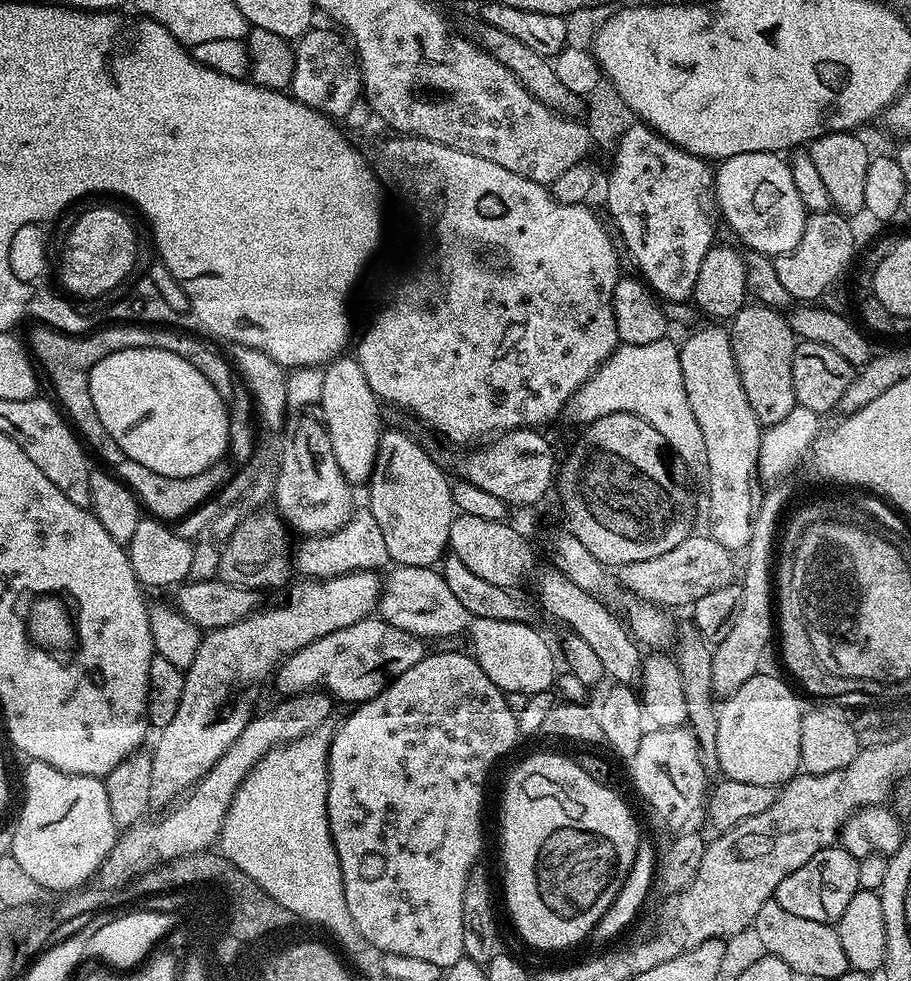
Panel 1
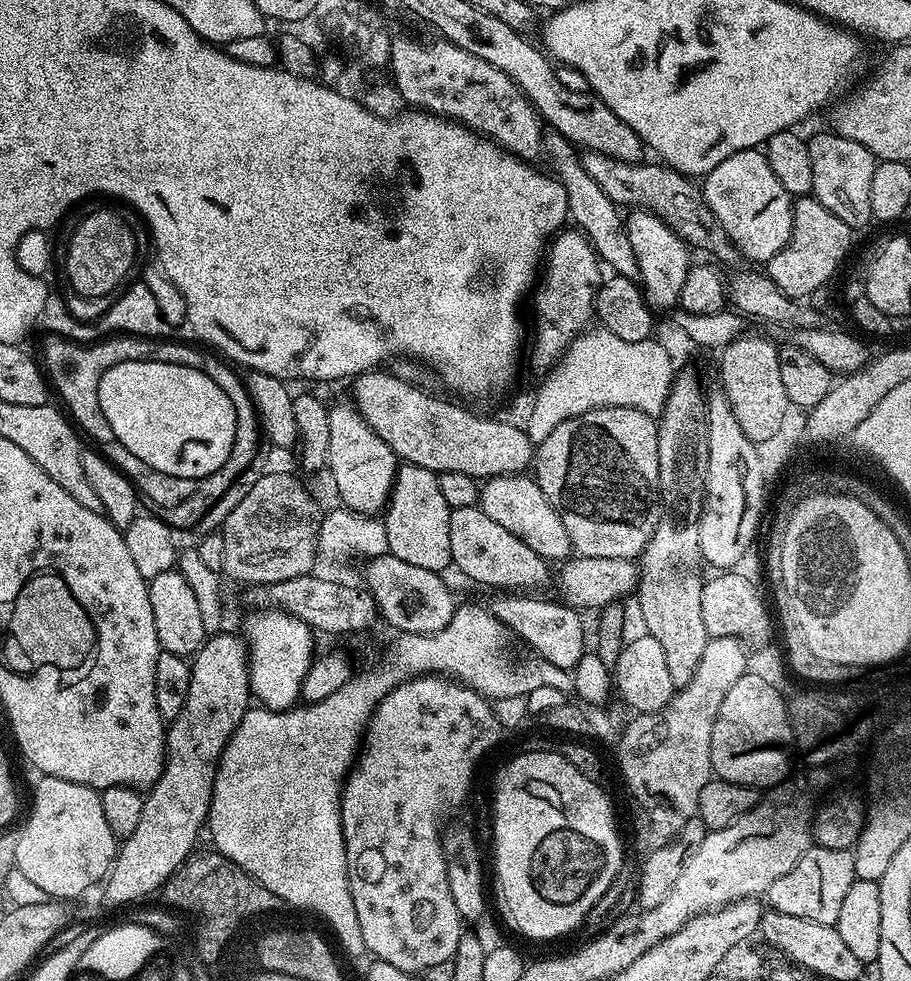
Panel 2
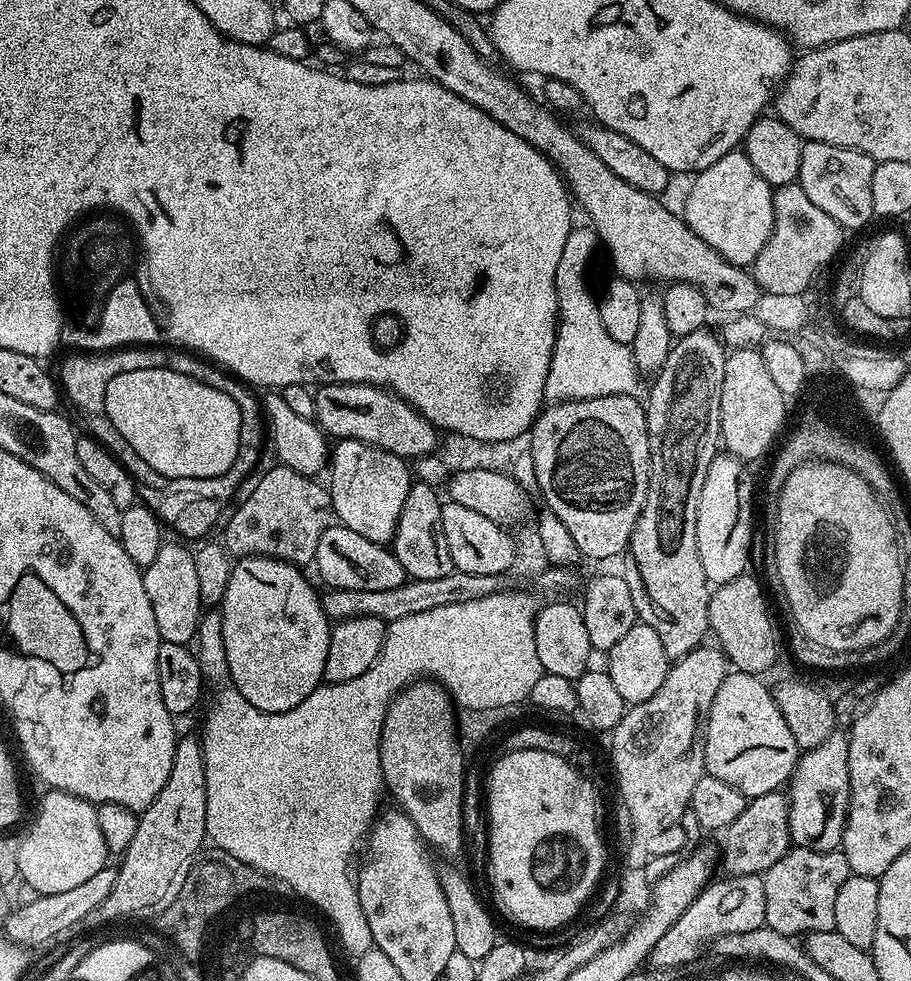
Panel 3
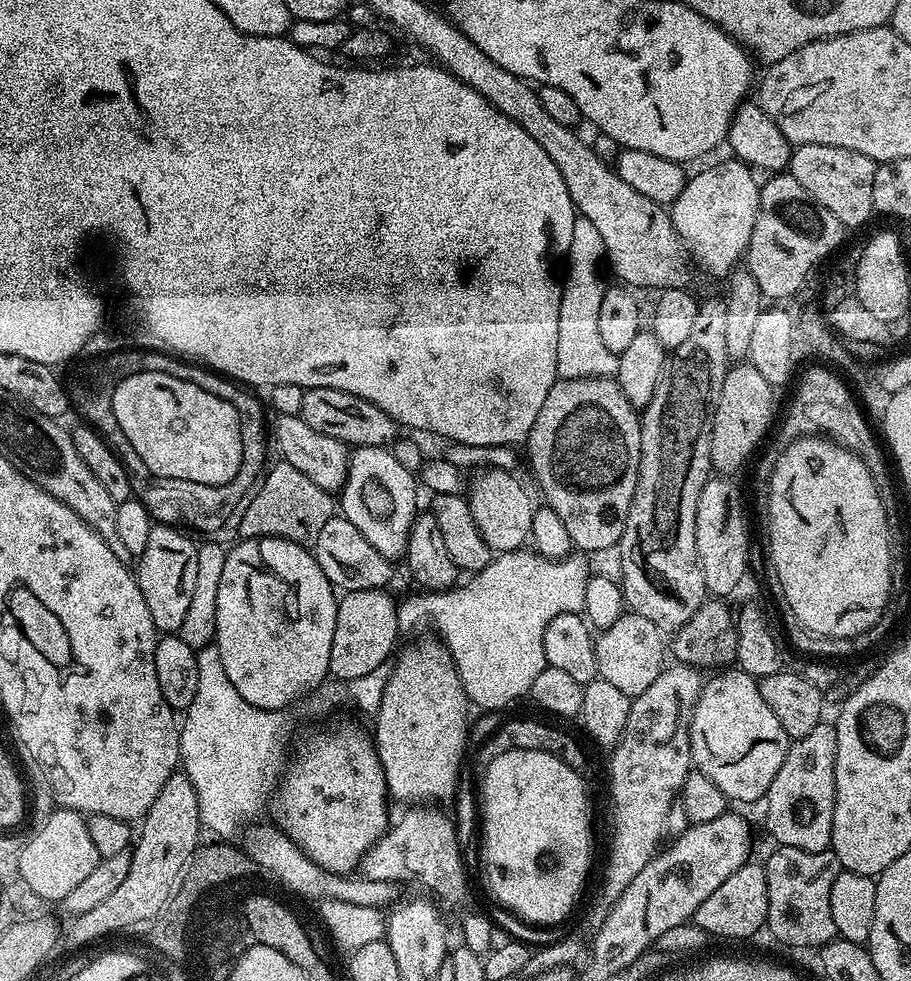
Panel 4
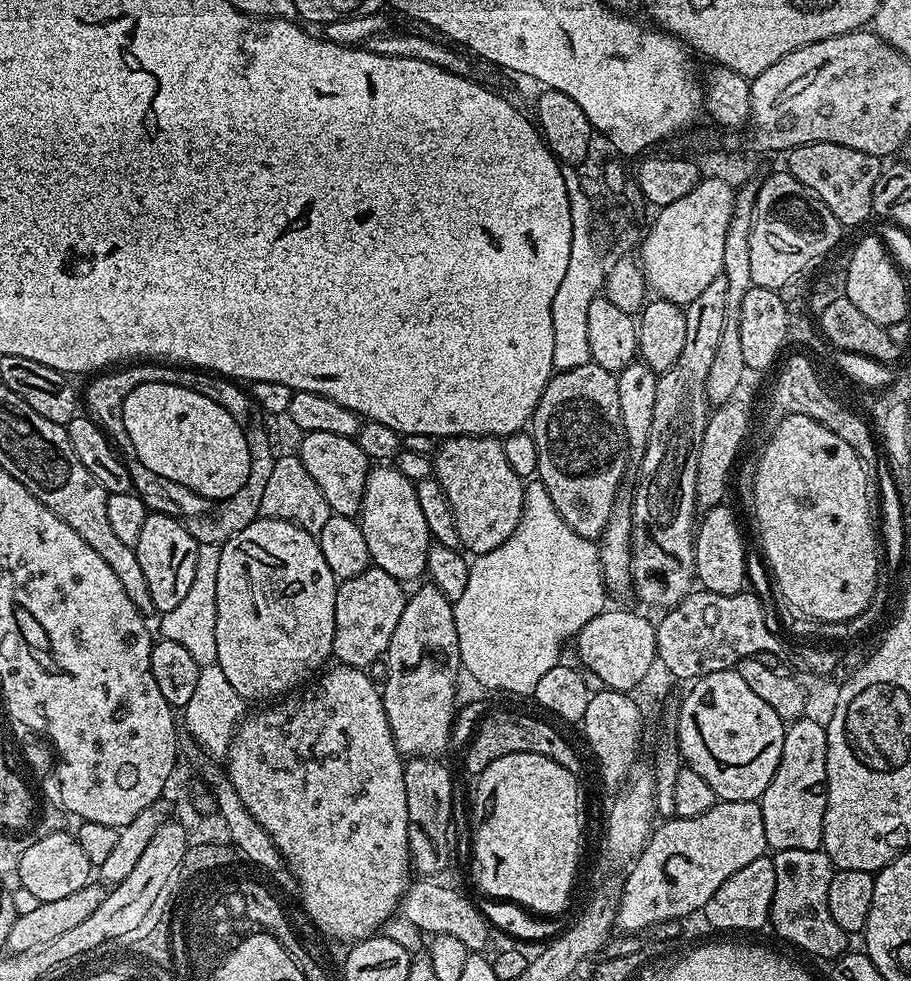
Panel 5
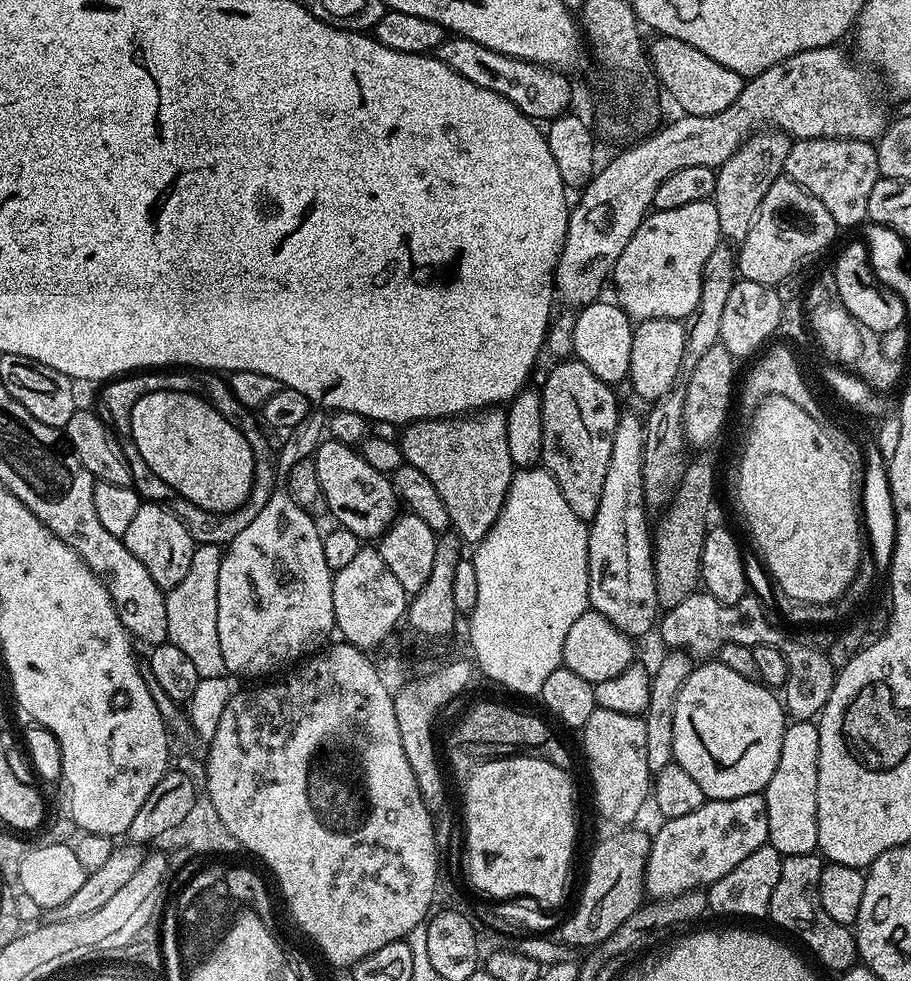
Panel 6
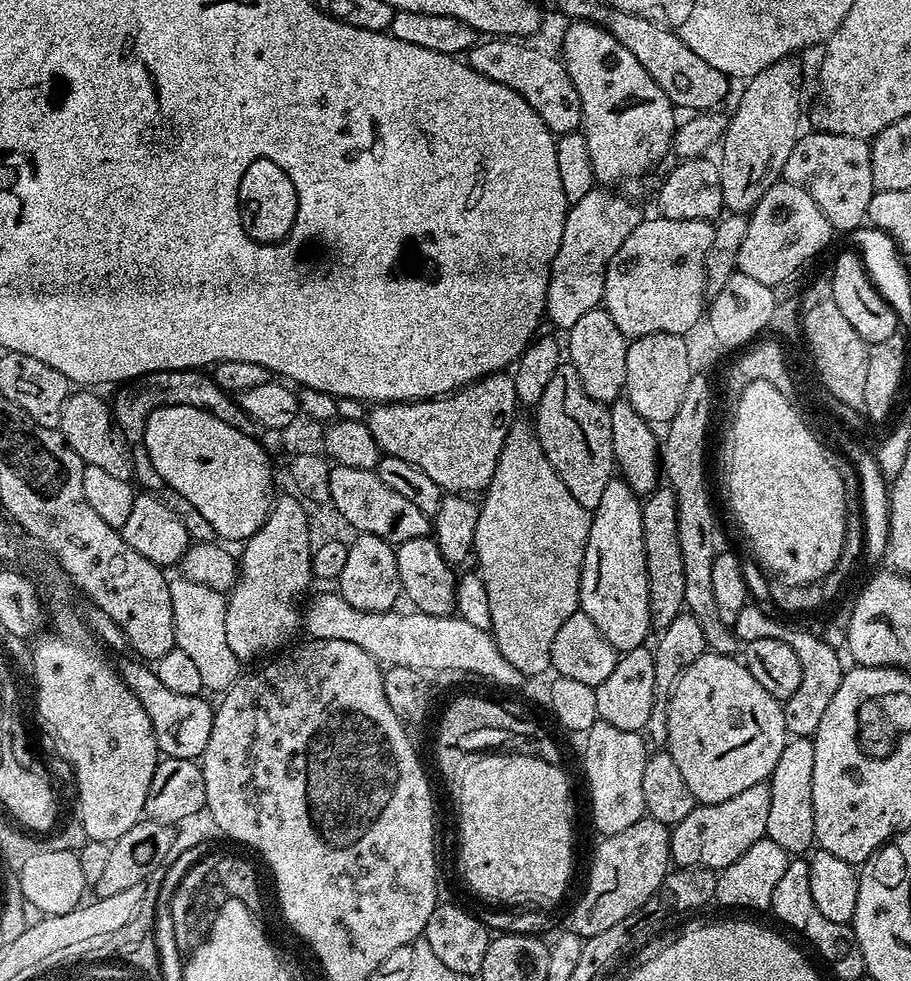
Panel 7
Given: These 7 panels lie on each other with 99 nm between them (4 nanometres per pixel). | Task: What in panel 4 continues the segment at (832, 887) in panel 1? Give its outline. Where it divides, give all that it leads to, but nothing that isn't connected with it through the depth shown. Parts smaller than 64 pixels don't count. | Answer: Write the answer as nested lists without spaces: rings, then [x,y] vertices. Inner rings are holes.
[[[773,847],[768,860],[763,861],[766,874],[766,894],[768,895],[767,931],[772,931],[776,940],[789,944],[792,948],[813,948],[819,950],[831,940],[837,939],[834,917],[830,914],[830,890],[834,886],[834,878],[842,870],[838,858],[831,852],[811,852],[797,848]]]

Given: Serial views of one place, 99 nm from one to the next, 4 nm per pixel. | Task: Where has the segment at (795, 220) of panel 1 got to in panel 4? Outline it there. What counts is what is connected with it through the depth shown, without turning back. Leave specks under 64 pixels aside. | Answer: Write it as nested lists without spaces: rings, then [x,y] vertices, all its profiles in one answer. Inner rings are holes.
[[[729,158],[713,168],[702,169],[697,176],[689,175],[682,194],[678,194],[670,206],[672,225],[691,259],[701,260],[720,278],[727,277],[745,259],[750,234],[754,234],[754,222],[760,209],[760,184],[752,175],[749,165]]]

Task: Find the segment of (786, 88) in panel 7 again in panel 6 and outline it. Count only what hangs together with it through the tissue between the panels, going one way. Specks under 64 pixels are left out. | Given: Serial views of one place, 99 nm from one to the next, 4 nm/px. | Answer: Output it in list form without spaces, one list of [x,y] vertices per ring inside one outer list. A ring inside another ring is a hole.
[[[760,130],[748,137],[741,144],[740,149],[735,152],[726,163],[721,164],[716,172],[716,195],[714,203],[718,210],[718,226],[721,237],[728,242],[743,242],[746,234],[750,234],[750,226],[762,206],[762,198],[766,198],[766,190],[775,180],[781,179],[786,162],[786,154],[790,154],[793,141],[786,133],[779,130]]]

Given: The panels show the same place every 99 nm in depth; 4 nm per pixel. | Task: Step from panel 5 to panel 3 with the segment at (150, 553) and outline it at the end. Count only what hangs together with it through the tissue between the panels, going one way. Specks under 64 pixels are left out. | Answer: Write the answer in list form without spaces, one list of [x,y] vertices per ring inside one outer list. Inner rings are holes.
[[[161,543],[154,562],[143,569],[146,598],[154,606],[154,622],[158,622],[158,634],[163,642],[191,645],[196,639],[196,628],[202,615],[198,570],[194,570],[194,555],[183,548],[183,543]]]

